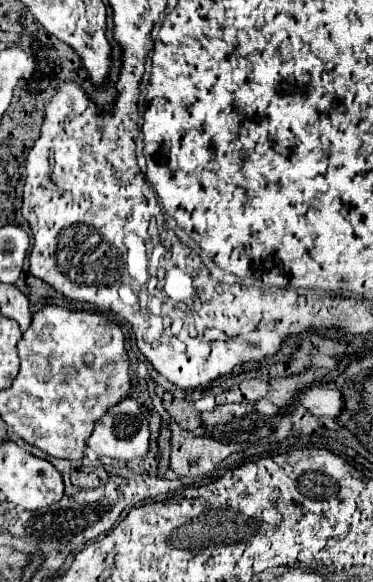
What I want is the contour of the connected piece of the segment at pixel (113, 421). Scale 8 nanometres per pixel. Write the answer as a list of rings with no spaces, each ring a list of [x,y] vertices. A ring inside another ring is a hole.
[[[127,398],[119,402],[115,408],[111,408],[111,412],[103,416],[103,420],[99,420],[99,424],[95,426],[95,432],[87,440],[87,446],[99,456],[109,456],[117,460],[133,460],[133,458],[145,458],[149,454],[149,436],[151,432],[149,432],[147,416],[141,412],[139,404],[133,398]]]

